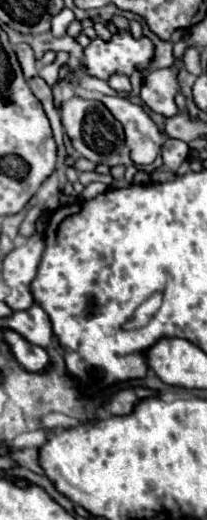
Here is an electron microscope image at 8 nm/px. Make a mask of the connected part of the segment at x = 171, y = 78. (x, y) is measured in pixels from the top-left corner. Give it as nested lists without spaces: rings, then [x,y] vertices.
[[[177,59],[171,67],[155,69],[143,79],[141,87],[141,99],[153,113],[159,113],[163,117],[177,115],[177,105],[171,97],[171,93],[179,91],[177,75],[183,69],[183,61]]]

